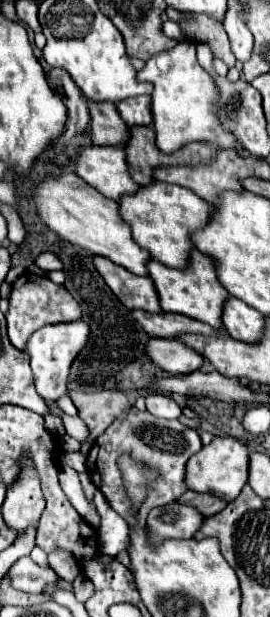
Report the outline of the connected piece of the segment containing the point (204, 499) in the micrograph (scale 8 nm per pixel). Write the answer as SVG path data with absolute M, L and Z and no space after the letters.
M186 492L186 496L182 496L182 500L178 500L182 504L190 504L194 508L198 508L206 518L214 516L218 512L222 512L226 508L226 500L214 496L214 494L200 494L200 492Z

